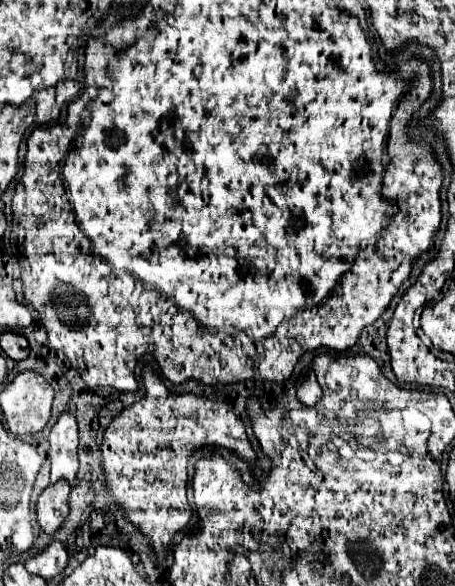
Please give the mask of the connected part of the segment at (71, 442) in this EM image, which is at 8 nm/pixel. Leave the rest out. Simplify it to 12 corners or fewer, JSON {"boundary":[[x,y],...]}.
{"boundary":[[67,409],[49,433],[51,483],[75,485],[77,419]]}

